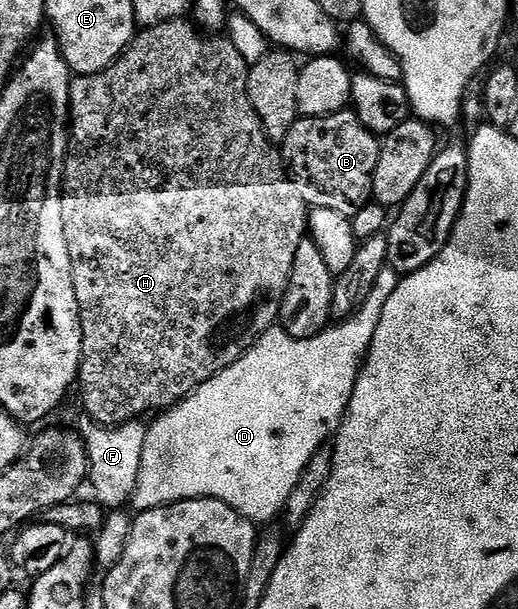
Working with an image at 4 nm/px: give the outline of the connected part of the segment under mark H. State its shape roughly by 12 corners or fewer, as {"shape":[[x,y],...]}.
{"shape":[[231,38],[72,79],[87,417],[277,325],[310,207]]}

